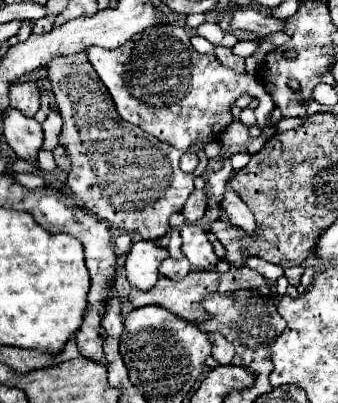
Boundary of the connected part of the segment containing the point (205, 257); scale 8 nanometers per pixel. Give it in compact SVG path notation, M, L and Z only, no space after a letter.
M188 223L182 225L180 233L182 233L182 253L188 257L192 271L212 271L218 265L220 257L214 253L206 237L206 231L200 225Z

